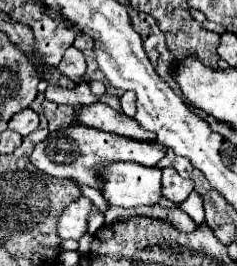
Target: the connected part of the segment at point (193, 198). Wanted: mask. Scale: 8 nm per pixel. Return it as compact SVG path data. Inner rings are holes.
M192 191L192 193L190 193L190 197L186 199L186 203L180 203L180 209L182 209L182 211L186 211L186 213L192 217L192 221L194 221L196 225L200 225L200 223L204 221L202 197L200 197L196 191Z

